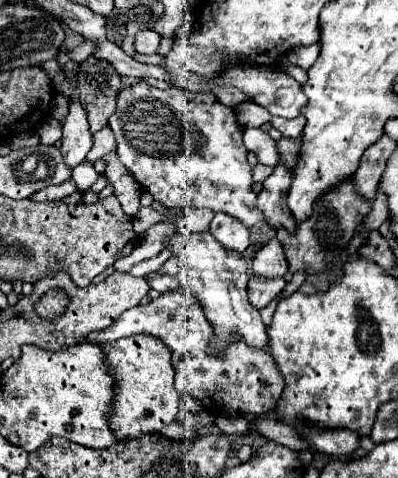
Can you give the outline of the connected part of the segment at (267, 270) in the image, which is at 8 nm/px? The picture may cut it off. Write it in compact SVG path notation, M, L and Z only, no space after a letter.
M273 238L269 244L265 244L253 260L253 274L271 280L271 278L283 278L287 274L287 260L283 254L283 246L277 238Z

